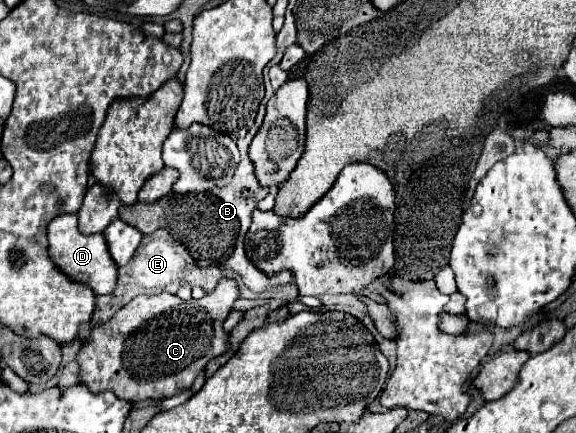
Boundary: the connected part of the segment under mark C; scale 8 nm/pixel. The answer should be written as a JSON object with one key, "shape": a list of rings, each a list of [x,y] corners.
{"shape":[[[221,280],[217,288],[203,298],[181,300],[175,294],[157,294],[157,296],[137,296],[127,306],[117,310],[117,314],[93,328],[91,338],[83,342],[81,352],[77,354],[77,362],[81,368],[81,382],[91,392],[113,392],[119,400],[125,402],[141,402],[149,398],[171,398],[181,390],[189,388],[195,376],[205,368],[205,364],[227,350],[229,336],[223,332],[223,322],[231,312],[233,302],[237,300],[237,282]]]}

